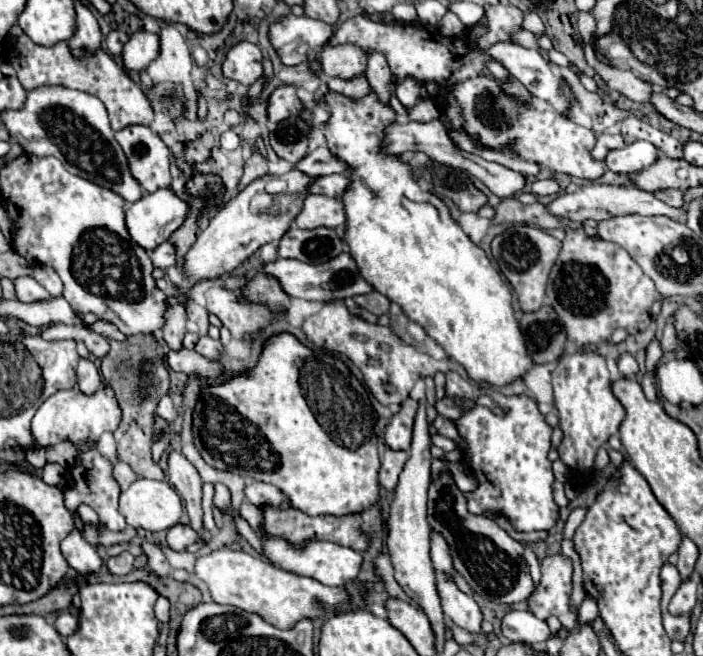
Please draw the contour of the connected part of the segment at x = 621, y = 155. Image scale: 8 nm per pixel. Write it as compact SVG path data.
M636 140L620 150L610 150L606 156L606 166L618 174L634 174L652 166L656 160L658 148L652 142Z

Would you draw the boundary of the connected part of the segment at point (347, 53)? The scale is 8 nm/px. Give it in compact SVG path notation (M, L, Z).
M324 44L318 52L326 78L340 76L340 78L354 78L366 70L366 54L356 44L338 44L330 46Z

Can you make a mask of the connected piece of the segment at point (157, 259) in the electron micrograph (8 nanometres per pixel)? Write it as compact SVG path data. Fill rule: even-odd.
M166 242L166 244L160 244L158 248L150 250L150 252L148 252L148 256L150 256L152 264L154 264L156 268L162 268L162 270L166 270L166 268L170 268L170 266L174 266L174 264L176 264L174 246L172 246L170 242Z

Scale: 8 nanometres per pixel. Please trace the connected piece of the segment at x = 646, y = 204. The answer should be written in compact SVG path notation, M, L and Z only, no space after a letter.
M591 183L580 186L574 194L562 194L552 204L548 204L550 212L558 218L568 218L574 222L584 222L588 218L592 220L610 220L614 216L626 216L626 214L642 214L642 216L668 216L672 220L682 220L684 208L672 208L660 202L654 194L644 192L640 188L632 186L608 186L608 184Z

